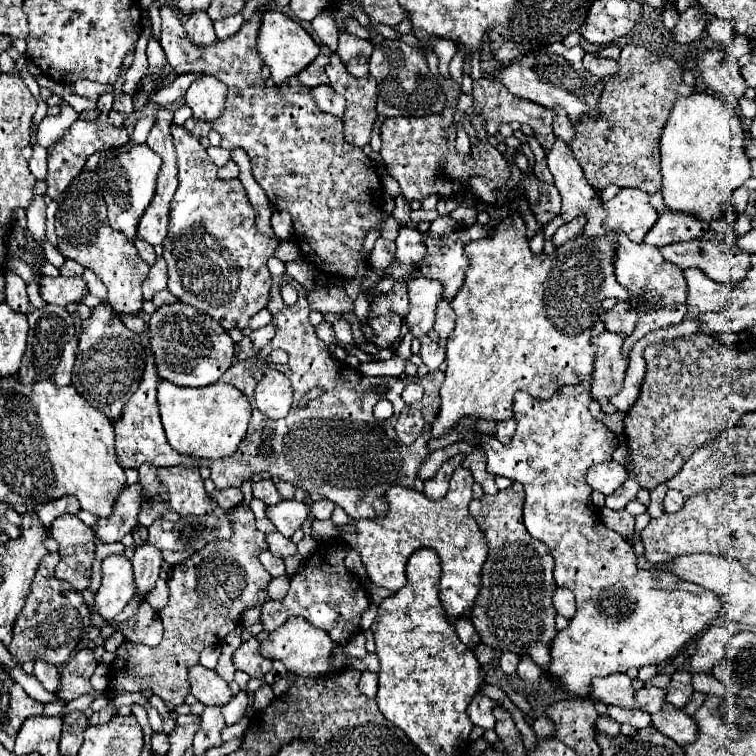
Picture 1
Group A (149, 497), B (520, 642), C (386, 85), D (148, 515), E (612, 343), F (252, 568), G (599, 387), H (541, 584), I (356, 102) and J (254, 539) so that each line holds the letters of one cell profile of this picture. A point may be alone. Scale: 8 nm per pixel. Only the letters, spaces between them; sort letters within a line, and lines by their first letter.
A D
B H
C
E G
F J
I

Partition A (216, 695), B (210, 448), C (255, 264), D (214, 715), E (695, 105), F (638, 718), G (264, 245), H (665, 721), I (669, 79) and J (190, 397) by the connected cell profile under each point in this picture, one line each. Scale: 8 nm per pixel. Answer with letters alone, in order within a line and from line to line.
A
B J
C G
D
E
F
H
I

